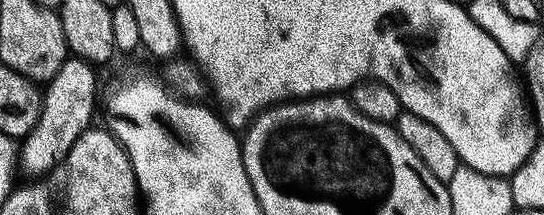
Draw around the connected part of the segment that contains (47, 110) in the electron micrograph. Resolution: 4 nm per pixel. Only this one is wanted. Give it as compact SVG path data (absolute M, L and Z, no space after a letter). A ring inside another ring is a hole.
M69 57L45 84L41 117L37 117L37 125L33 125L31 132L17 147L17 167L22 174L24 171L27 177L47 175L92 126L91 118L95 115L95 71L96 68L89 61Z

